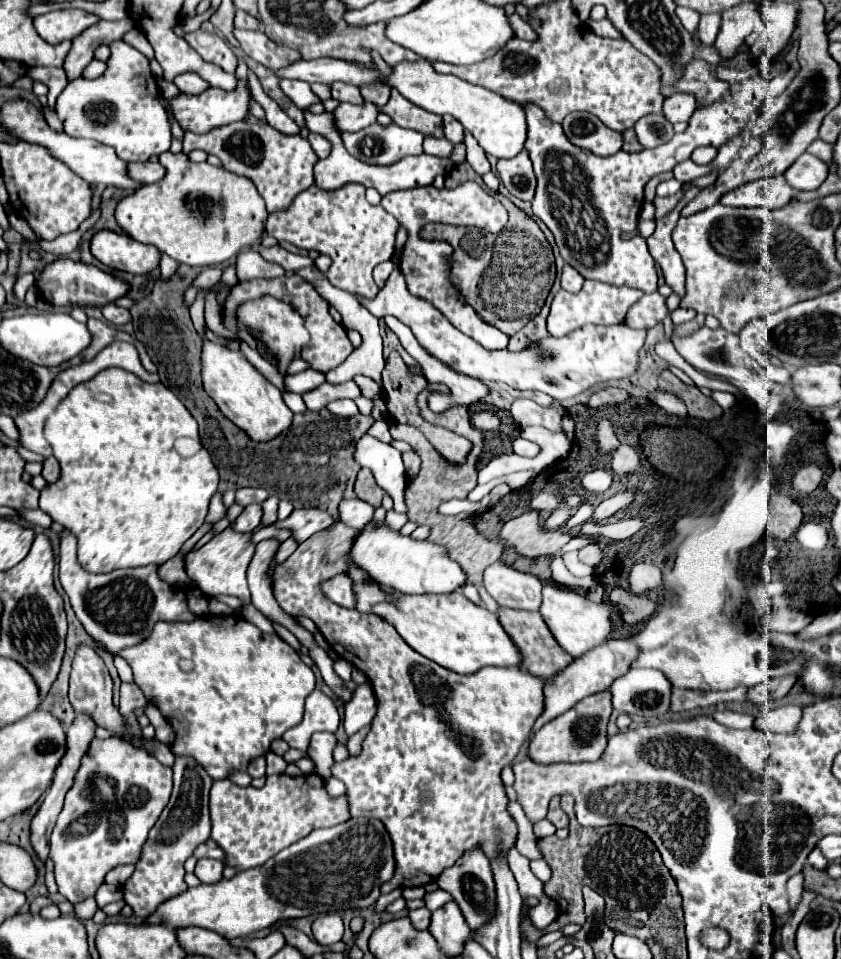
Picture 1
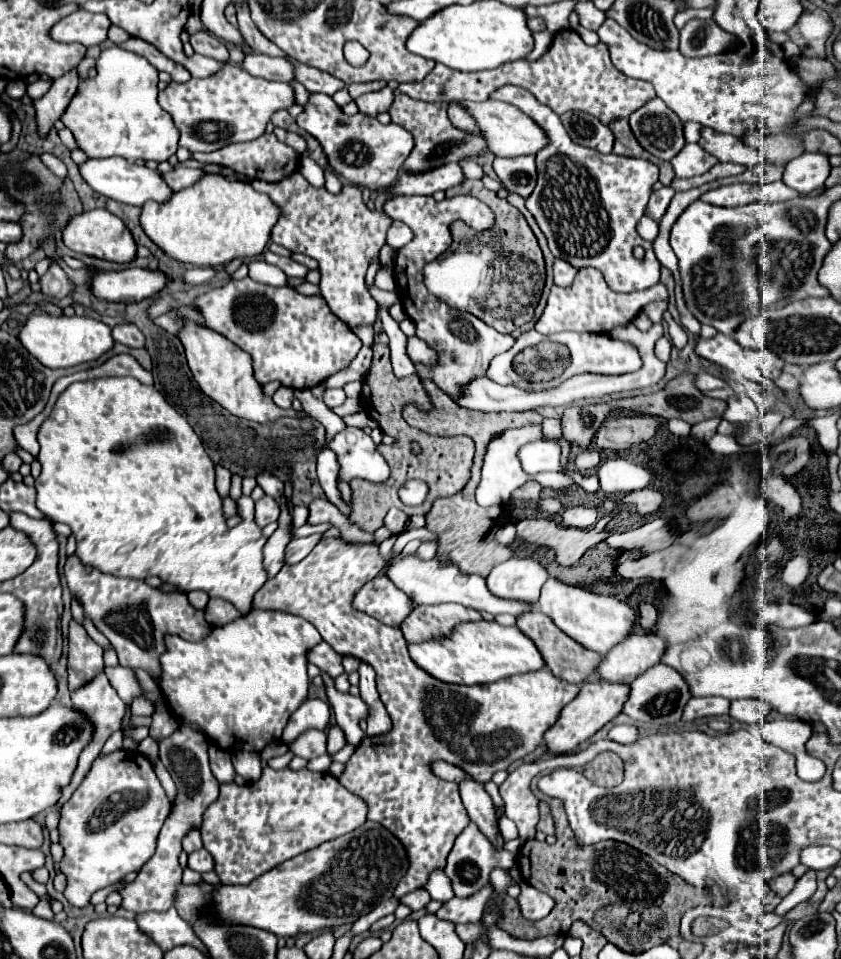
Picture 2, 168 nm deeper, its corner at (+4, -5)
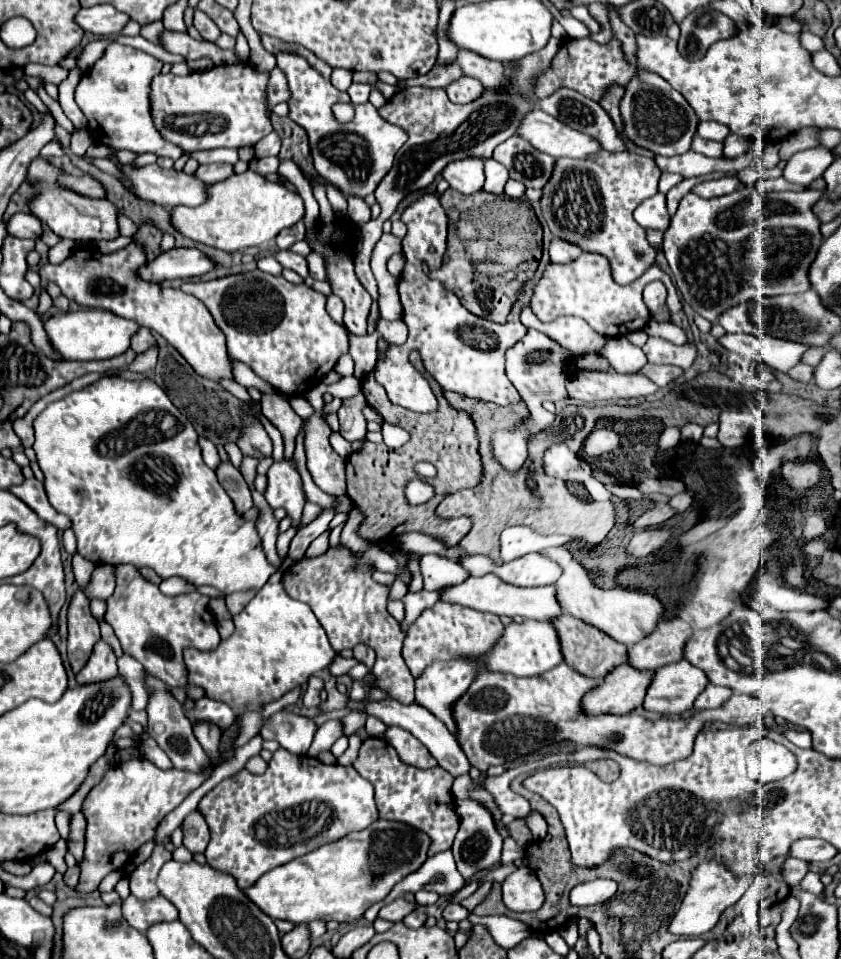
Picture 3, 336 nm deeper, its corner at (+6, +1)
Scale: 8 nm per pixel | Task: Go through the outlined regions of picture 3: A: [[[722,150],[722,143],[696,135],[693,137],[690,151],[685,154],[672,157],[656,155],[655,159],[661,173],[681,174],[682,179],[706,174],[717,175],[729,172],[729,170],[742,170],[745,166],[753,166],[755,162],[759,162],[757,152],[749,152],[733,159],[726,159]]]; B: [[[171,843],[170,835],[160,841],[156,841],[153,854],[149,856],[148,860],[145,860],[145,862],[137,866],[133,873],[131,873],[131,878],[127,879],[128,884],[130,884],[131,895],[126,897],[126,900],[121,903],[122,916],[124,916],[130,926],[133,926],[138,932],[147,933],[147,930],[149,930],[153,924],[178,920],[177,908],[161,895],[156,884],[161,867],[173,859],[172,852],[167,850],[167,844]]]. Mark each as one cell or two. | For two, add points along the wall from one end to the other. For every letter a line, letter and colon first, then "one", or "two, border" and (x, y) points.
A: two, border (690, 151), (709, 157), (723, 156)
B: two, border (131, 895), (135, 895), (139, 899), (150, 899), (161, 895)

